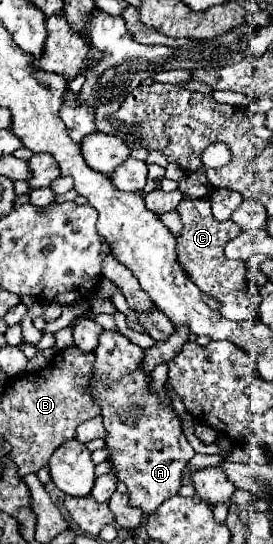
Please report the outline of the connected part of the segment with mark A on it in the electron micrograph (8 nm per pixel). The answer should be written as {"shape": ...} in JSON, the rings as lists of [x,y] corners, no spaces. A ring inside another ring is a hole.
{"shape":[[[102,330],[100,344],[96,348],[94,376],[90,380],[90,394],[102,406],[104,428],[108,430],[106,446],[112,450],[112,462],[116,466],[120,480],[128,486],[130,504],[140,506],[142,512],[149,516],[166,498],[170,498],[178,492],[178,488],[182,486],[184,466],[194,456],[194,450],[188,444],[186,436],[182,434],[182,424],[176,418],[176,412],[172,412],[170,406],[164,406],[154,394],[148,394],[150,376],[146,376],[144,372],[138,370],[138,362],[142,360],[142,356],[144,356],[144,350],[140,346],[132,344],[126,336],[114,332],[114,330]],[[96,380],[100,380],[98,388],[94,386]]]}

